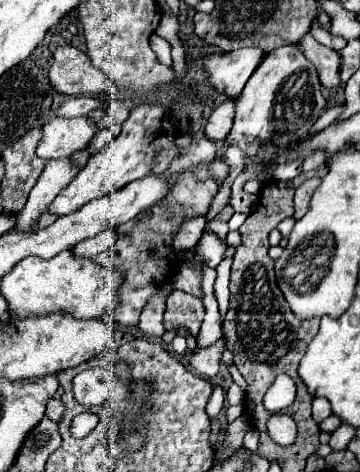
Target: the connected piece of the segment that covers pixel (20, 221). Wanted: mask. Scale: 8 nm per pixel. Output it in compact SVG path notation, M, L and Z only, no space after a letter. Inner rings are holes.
M71 158L47 160L37 184L33 186L33 190L29 194L29 200L23 208L23 212L17 214L17 228L31 230L35 226L37 218L53 202L53 198L79 174L79 170L81 168L77 168Z

